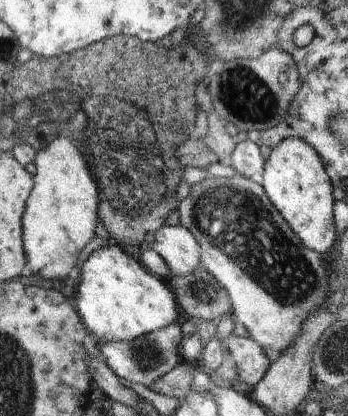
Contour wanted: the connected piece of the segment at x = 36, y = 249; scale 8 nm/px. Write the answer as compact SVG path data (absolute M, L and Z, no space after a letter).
M57 138L50 142L47 148L36 150L34 164L34 185L22 216L23 248L29 268L39 276L42 283L50 285L67 278L70 270L76 267L83 248L95 236L95 227L99 222L99 190L90 173L89 164L69 138Z

